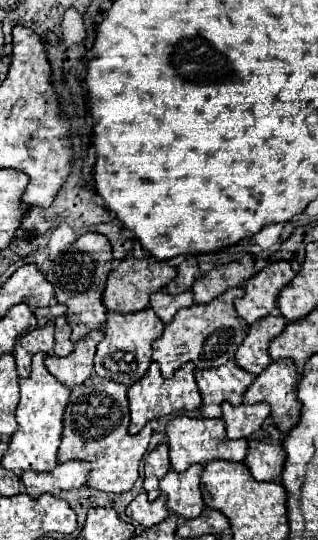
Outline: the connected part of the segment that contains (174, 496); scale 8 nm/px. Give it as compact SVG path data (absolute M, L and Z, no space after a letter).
M192 464L184 472L170 470L160 480L160 490L166 494L166 508L186 520L196 518L204 510L202 490L200 490L200 474L202 466Z

